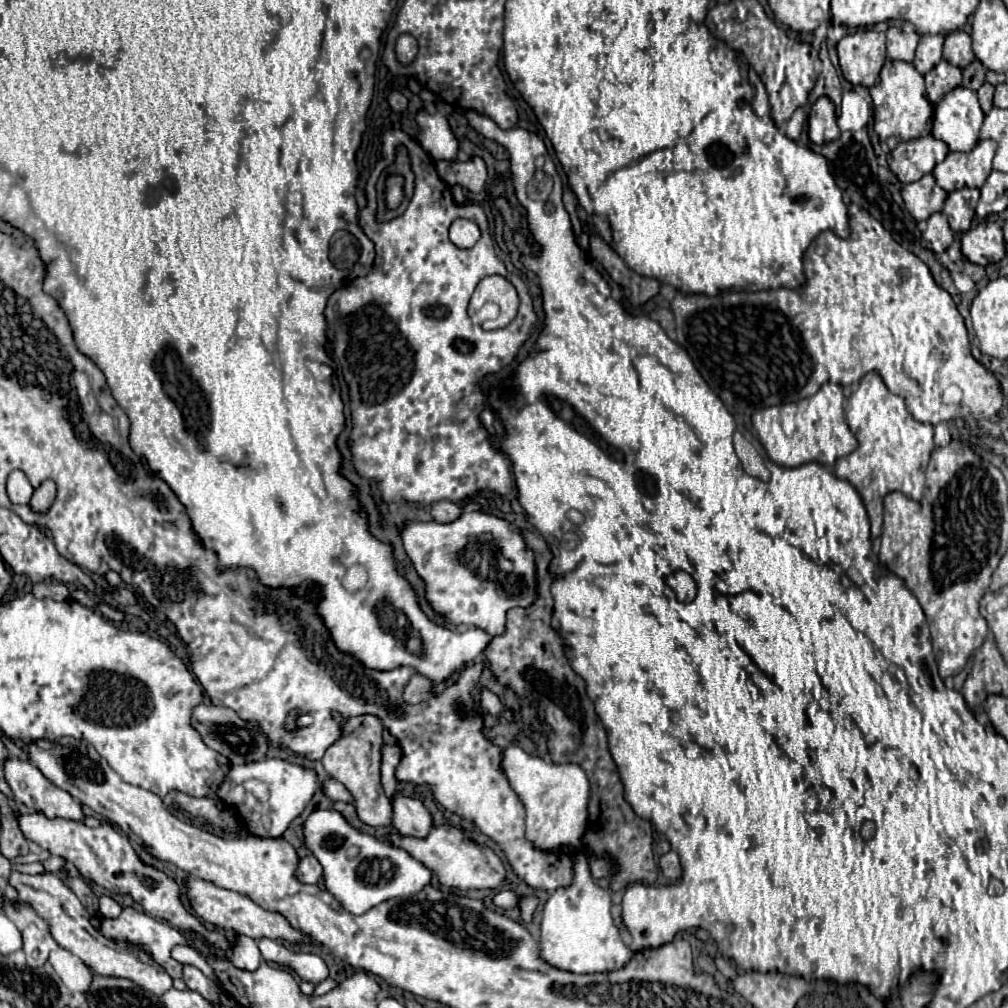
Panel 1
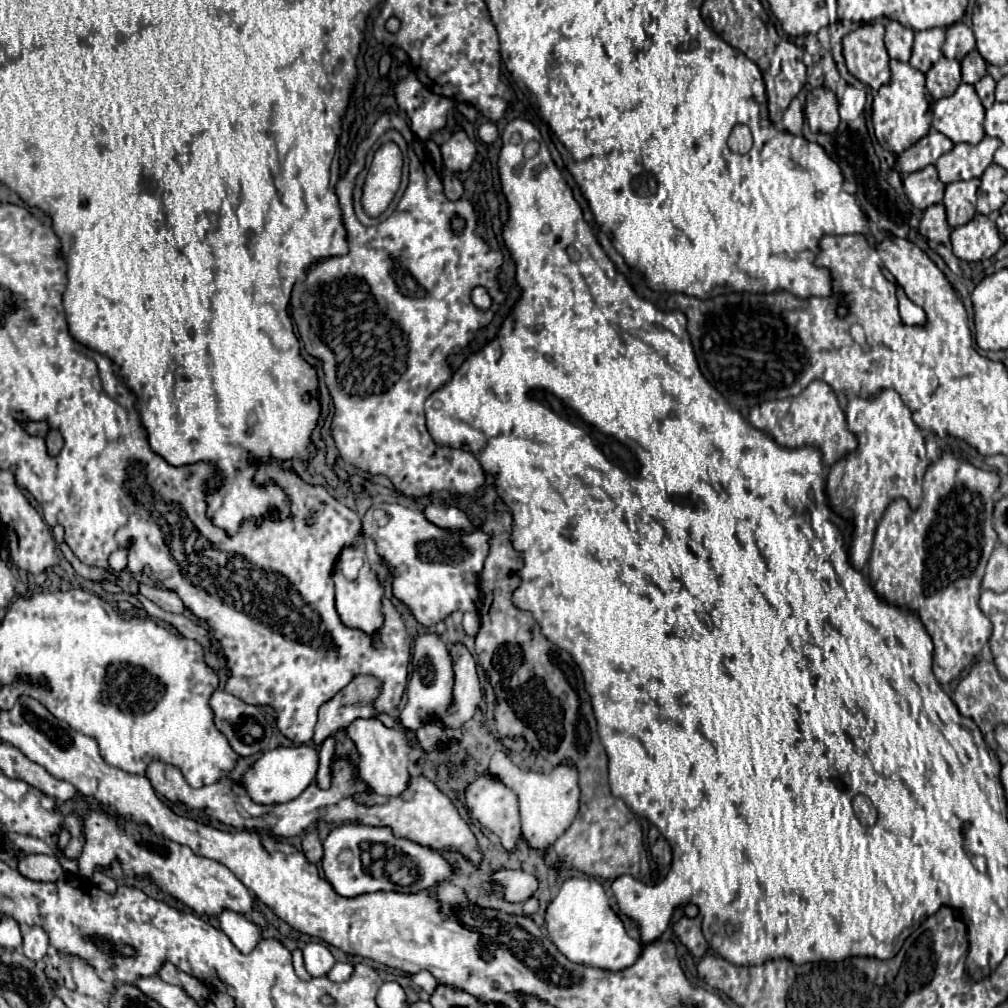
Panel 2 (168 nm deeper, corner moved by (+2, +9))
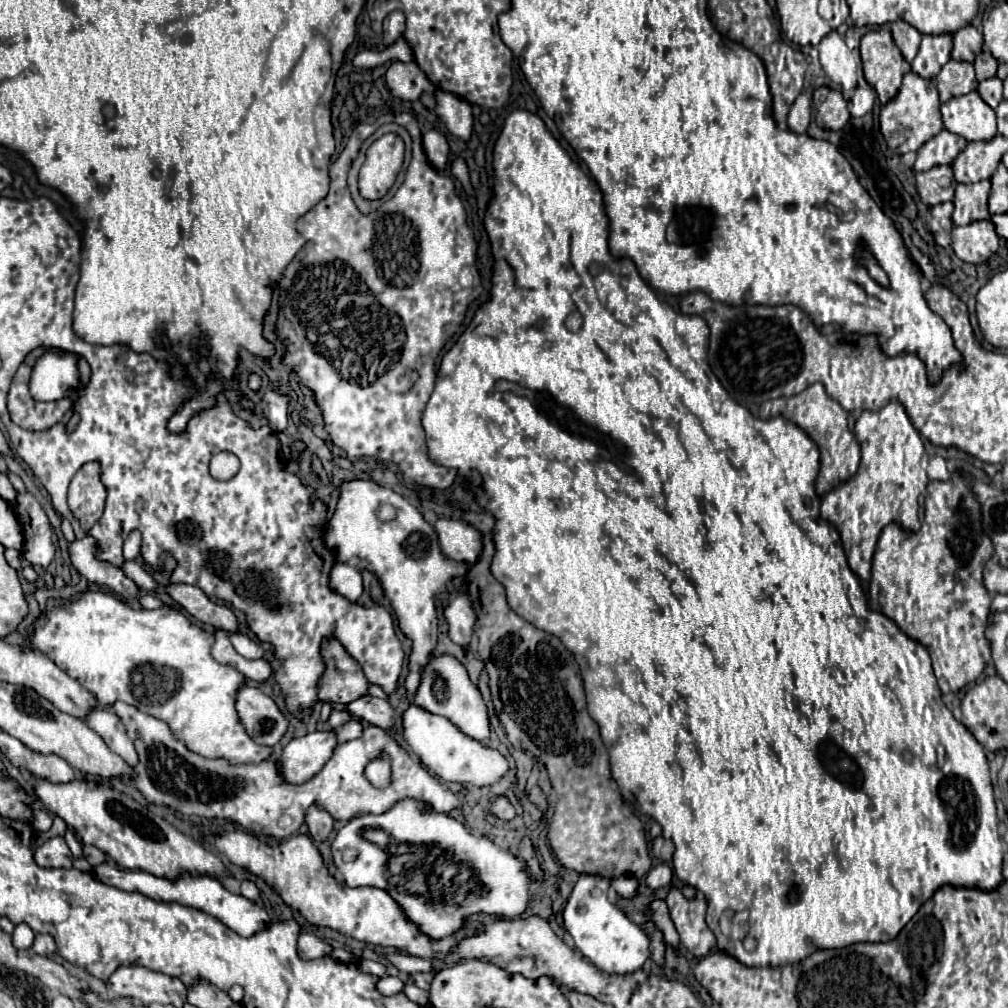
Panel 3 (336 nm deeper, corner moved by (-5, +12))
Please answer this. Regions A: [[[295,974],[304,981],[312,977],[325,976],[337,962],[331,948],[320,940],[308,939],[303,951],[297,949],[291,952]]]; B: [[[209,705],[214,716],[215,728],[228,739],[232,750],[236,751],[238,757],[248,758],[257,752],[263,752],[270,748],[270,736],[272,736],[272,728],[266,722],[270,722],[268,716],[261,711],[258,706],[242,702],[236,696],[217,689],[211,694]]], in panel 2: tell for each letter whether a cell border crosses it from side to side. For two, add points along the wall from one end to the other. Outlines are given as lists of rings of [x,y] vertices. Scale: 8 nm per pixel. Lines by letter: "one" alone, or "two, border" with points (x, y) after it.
A: two, border (303, 951), (304, 967), (313, 976)
B: one

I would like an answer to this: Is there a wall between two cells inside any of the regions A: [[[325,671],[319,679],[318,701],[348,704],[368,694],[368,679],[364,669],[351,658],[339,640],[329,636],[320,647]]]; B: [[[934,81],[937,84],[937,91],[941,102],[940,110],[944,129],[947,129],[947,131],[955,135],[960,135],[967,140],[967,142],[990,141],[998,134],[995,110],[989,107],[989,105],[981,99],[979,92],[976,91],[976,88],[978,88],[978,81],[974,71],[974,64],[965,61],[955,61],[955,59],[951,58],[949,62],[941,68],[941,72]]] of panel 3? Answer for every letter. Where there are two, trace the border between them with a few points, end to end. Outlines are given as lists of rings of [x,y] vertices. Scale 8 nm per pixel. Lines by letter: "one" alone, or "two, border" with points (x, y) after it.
A: one
B: two, border (975, 90), (950, 98), (941, 104)

